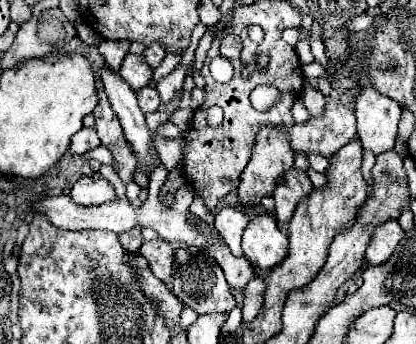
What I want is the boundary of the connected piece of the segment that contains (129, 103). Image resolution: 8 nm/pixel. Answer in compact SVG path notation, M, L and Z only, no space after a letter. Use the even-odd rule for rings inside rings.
M107 64L101 66L99 70L105 94L111 102L111 108L115 110L115 114L121 120L123 132L127 142L131 144L137 160L145 166L151 164L151 132L145 124L145 116L137 104L137 96L135 92L129 88L129 84L125 84L125 80L121 80L119 72L113 72L113 68L109 68Z

